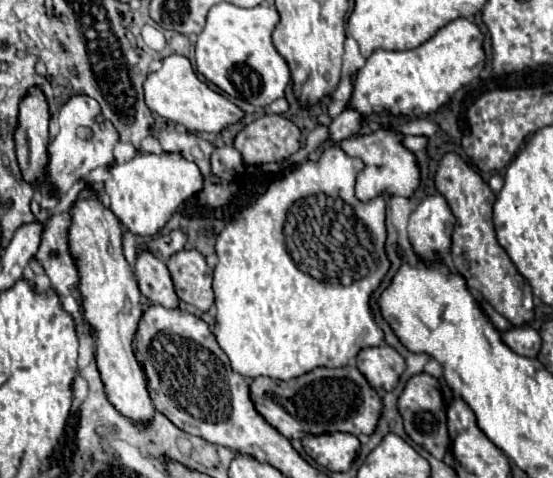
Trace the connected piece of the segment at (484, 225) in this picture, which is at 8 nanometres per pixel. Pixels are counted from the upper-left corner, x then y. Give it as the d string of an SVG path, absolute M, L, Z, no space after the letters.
M446 153L434 175L434 183L440 195L446 197L454 217L456 229L452 235L452 261L454 271L466 279L466 285L482 295L500 315L512 325L524 325L534 317L532 289L528 281L518 273L508 253L496 241L492 225L492 205L496 195L484 183L484 179L470 169L470 165L458 153Z

